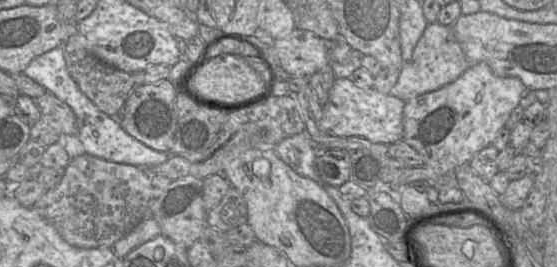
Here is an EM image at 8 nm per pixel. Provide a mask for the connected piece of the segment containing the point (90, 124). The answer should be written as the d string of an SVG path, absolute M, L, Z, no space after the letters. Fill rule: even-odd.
M58 46L34 58L23 74L43 86L74 112L77 123L77 138L81 141L87 154L107 161L134 165L140 168L152 167L165 162L169 153L156 151L129 135L118 119L102 112L78 87L68 72L64 58L63 46Z

